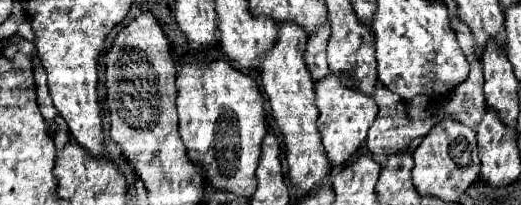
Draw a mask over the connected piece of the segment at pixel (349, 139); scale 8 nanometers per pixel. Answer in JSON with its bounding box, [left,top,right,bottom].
[315,73,379,165]

